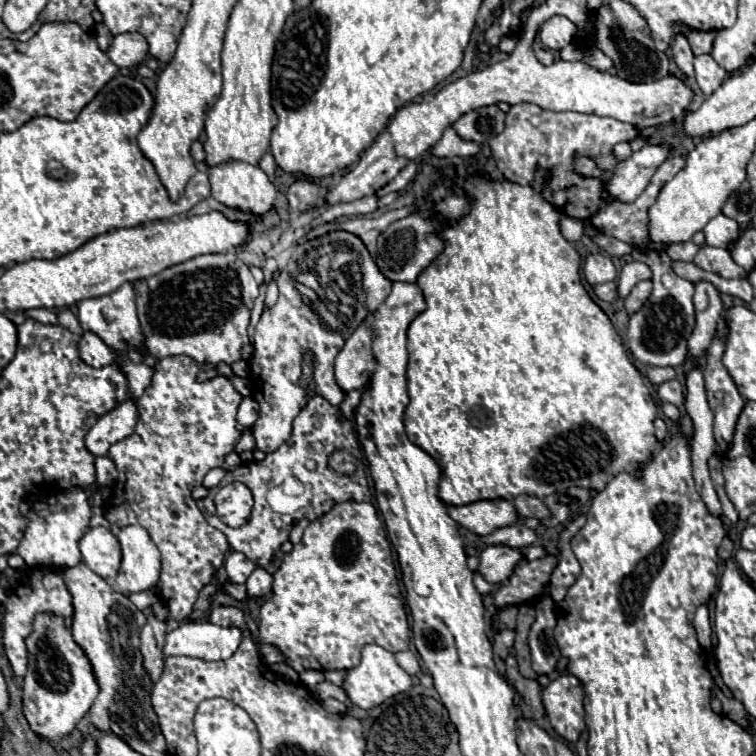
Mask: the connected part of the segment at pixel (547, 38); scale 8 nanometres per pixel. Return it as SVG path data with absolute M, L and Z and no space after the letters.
M555 15L551 19L547 19L541 27L539 27L539 37L543 41L543 45L551 51L561 51L565 45L569 45L577 35L577 27L561 15Z

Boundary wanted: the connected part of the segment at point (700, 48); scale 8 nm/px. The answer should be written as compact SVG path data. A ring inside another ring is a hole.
M693 29L693 31L687 35L687 41L689 41L691 51L693 51L695 55L711 53L713 41L715 41L715 31L697 31L697 29Z

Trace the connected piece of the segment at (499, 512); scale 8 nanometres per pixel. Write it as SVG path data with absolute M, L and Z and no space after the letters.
M475 501L463 507L449 507L451 519L475 535L489 535L495 529L515 525L519 521L517 509L511 501Z

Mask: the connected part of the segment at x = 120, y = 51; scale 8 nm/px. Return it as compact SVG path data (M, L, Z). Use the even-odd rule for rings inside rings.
M132 32L113 37L113 43L107 51L109 59L117 67L135 67L145 61L149 53L149 45L141 33Z

